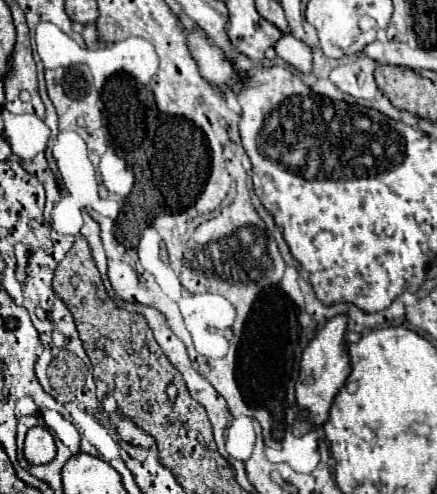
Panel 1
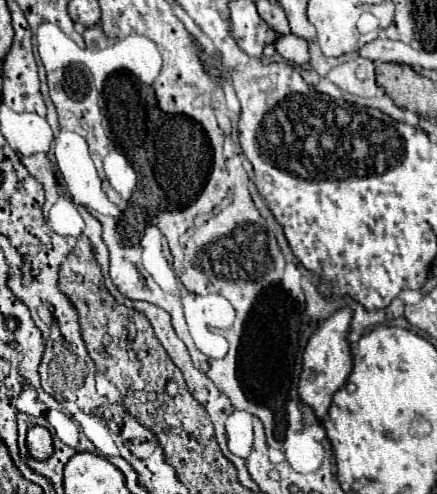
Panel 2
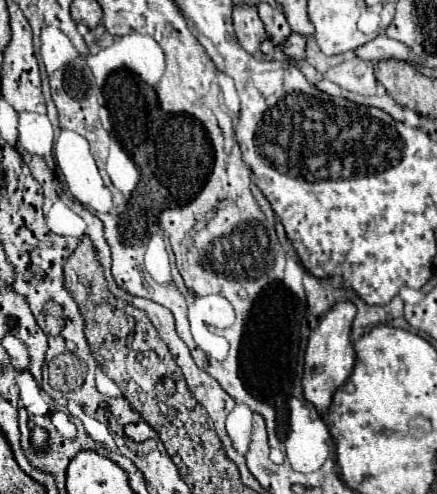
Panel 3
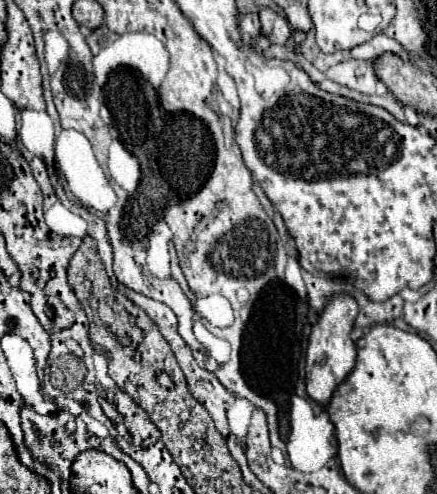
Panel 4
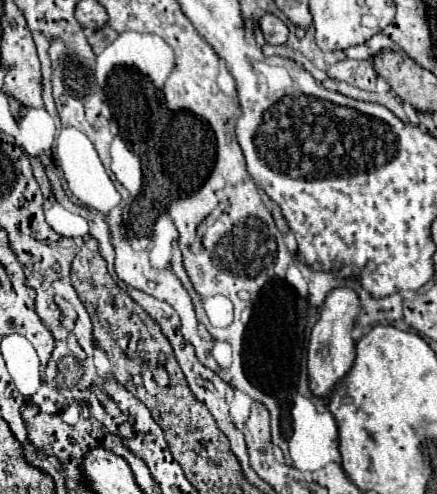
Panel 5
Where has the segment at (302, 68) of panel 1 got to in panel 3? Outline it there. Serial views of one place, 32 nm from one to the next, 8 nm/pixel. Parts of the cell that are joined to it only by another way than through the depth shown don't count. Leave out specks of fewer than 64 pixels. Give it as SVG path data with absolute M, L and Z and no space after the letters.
M290 34L282 44L278 44L290 60L306 60L306 38L300 34Z

